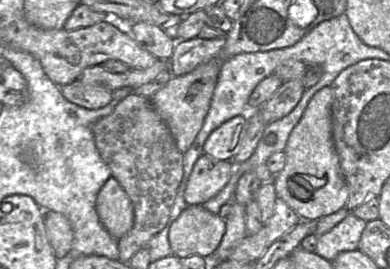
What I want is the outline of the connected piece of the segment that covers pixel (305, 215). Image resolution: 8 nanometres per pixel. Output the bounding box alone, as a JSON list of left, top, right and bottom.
[272,86,349,221]

